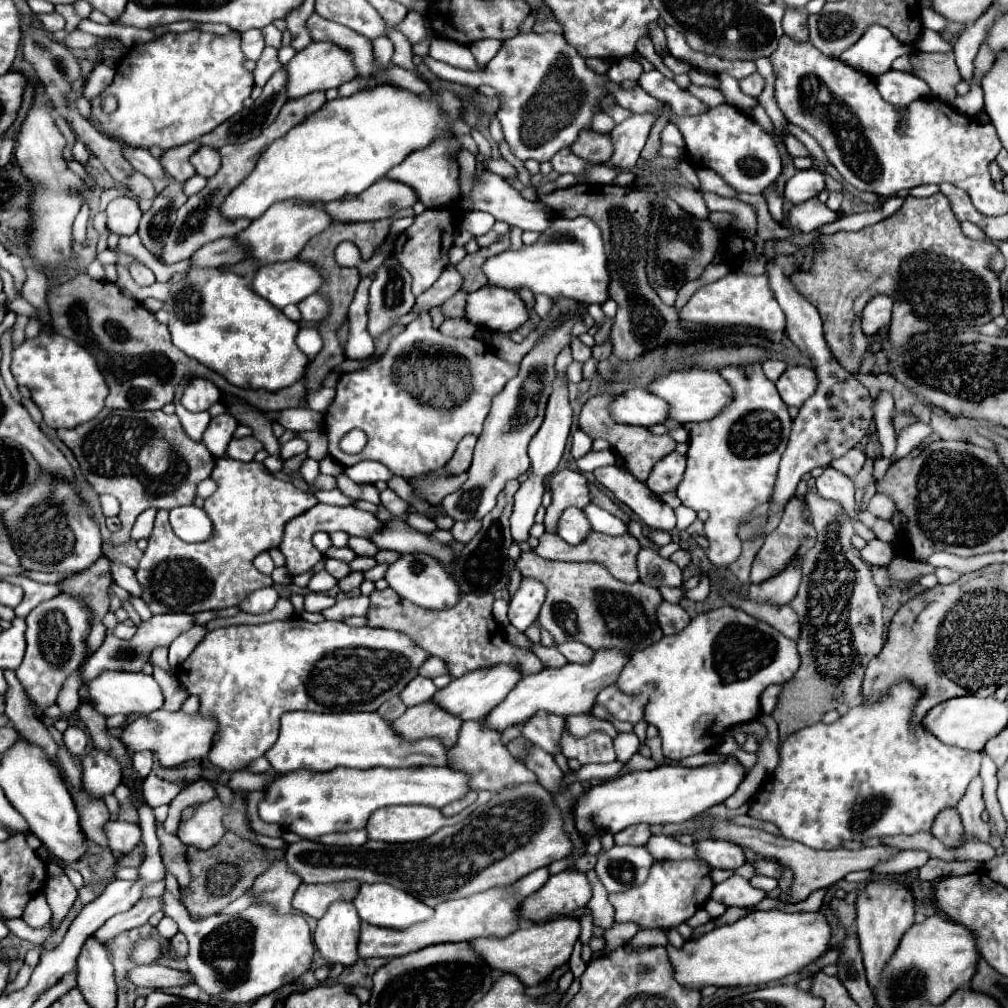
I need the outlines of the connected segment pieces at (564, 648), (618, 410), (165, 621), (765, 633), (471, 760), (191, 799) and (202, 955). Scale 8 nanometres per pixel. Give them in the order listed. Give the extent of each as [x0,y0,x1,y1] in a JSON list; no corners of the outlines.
[[557,641,593,663],[611,389,671,427],[57,613,193,713],[617,605,799,761],[449,719,537,791],[163,779,217,833],[161,891,315,1005]]

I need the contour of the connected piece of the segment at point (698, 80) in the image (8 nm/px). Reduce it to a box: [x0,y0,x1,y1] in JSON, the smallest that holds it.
[689,69,719,87]

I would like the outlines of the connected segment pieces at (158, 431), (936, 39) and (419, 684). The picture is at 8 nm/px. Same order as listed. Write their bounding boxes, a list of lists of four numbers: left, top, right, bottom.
[[57,407,215,555],[915,29,953,53],[401,677,437,707]]

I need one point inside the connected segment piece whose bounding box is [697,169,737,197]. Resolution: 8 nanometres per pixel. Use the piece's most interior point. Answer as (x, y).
(710, 181)

